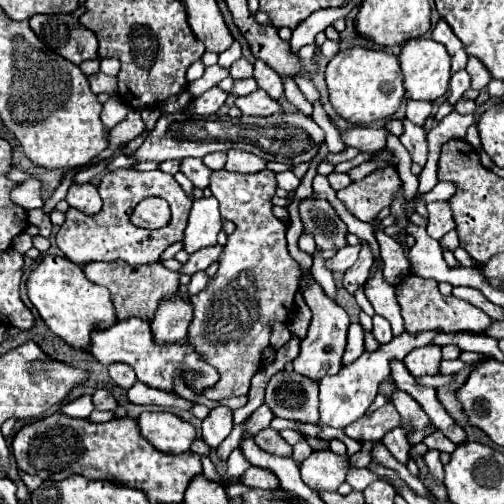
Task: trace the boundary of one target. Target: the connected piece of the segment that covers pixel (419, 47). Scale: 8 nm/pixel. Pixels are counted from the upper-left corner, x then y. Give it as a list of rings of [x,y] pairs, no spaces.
[[[415,38],[403,46],[399,62],[405,76],[405,90],[411,100],[435,102],[447,92],[451,80],[451,58],[439,42],[429,38]]]

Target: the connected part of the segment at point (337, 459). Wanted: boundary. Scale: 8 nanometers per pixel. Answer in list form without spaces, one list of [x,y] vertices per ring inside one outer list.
[[[329,450],[313,452],[301,464],[303,482],[315,492],[337,492],[337,488],[345,482],[349,470],[347,456],[337,456]]]

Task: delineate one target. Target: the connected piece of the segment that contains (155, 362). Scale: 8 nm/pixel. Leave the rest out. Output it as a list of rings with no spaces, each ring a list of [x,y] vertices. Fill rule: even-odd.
[[[127,318],[117,322],[113,328],[103,330],[103,332],[93,332],[91,338],[91,348],[89,352],[103,364],[109,366],[113,362],[121,362],[127,364],[135,370],[137,380],[163,390],[163,392],[173,392],[173,378],[179,376],[183,382],[187,372],[193,372],[193,384],[191,390],[195,394],[203,394],[207,388],[211,388],[215,382],[219,382],[219,372],[217,368],[213,368],[211,364],[207,364],[189,342],[155,342],[153,332],[151,332],[151,322],[143,320],[143,318]]]

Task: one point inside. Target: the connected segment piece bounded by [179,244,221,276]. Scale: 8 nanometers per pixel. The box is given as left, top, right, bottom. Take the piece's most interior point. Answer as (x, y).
(201, 260)

